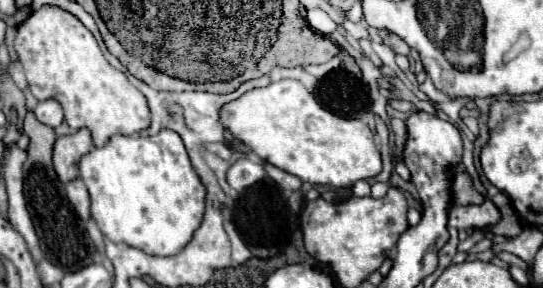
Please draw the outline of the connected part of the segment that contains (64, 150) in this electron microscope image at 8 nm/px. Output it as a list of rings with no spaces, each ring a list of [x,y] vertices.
[[[79,129],[71,135],[57,137],[53,145],[53,167],[61,183],[69,183],[79,175],[79,159],[91,149],[93,141],[87,129]]]

